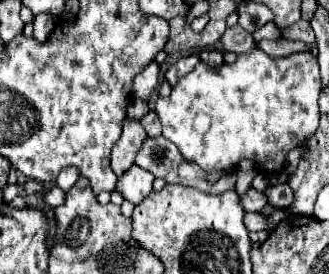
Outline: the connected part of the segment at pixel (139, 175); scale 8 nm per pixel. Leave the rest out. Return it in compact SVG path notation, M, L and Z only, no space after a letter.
M134 165L116 181L116 191L120 191L120 195L126 201L138 205L152 191L152 181L154 181L154 175Z

